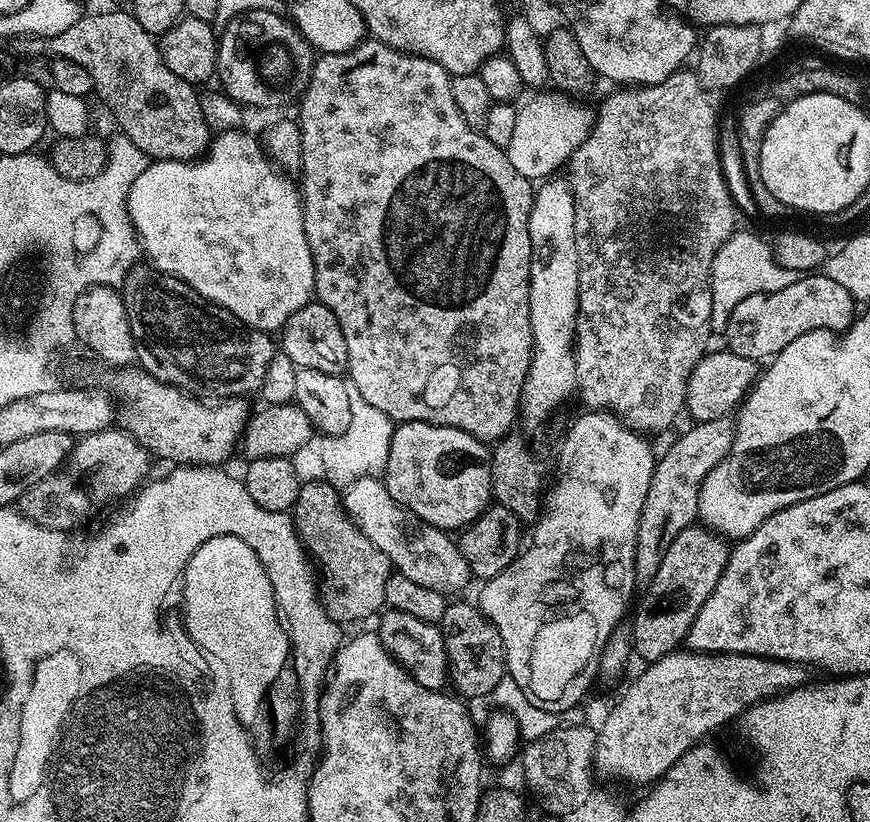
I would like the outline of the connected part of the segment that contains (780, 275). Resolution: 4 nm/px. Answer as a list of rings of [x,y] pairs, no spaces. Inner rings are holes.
[[[733,232],[729,240],[722,242],[712,267],[712,309],[710,310],[712,332],[727,333],[728,319],[734,306],[738,306],[738,302],[750,298],[752,294],[786,290],[786,286],[790,286],[797,278],[797,272],[784,269],[779,264],[773,245],[767,244],[760,234]]]

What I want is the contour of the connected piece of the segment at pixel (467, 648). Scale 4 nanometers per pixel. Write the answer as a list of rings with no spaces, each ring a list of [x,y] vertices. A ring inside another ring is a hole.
[[[455,600],[448,603],[438,625],[448,655],[451,687],[456,687],[455,691],[464,698],[491,697],[495,686],[506,672],[502,638],[493,624],[481,614],[475,603],[467,604],[464,600]]]

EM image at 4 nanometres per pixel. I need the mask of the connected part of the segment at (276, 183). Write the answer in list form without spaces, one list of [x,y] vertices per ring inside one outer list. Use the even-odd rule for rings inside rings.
[[[247,130],[221,132],[211,137],[211,143],[202,158],[195,160],[152,160],[138,178],[130,186],[128,195],[128,217],[132,220],[132,227],[136,229],[136,238],[139,247],[148,255],[147,263],[157,272],[165,276],[177,276],[186,282],[206,302],[211,302],[215,307],[224,308],[234,314],[243,324],[256,329],[257,332],[269,334],[279,333],[284,323],[294,314],[294,310],[302,310],[313,299],[316,283],[314,282],[314,262],[310,254],[310,246],[306,242],[304,229],[304,210],[297,185],[291,175],[285,174],[268,155],[263,143],[256,140]]]

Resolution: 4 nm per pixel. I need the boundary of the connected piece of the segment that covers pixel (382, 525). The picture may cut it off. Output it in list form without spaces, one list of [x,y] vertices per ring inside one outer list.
[[[357,476],[357,480],[342,492],[345,513],[356,523],[358,530],[362,530],[362,534],[366,534],[366,538],[370,538],[370,542],[390,558],[393,569],[421,586],[430,586],[430,590],[445,594],[466,587],[470,573],[459,543],[453,537],[451,540],[445,529],[430,526],[430,522],[418,518],[418,514],[399,504],[380,476]]]

